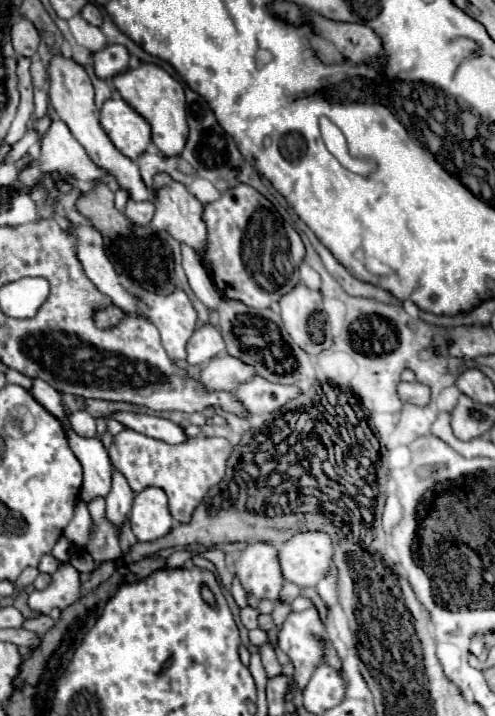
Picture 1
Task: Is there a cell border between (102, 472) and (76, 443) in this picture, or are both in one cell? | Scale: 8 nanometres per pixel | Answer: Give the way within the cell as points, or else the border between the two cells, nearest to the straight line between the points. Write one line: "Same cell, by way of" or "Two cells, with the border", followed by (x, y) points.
Same cell, by way of (95, 456)

